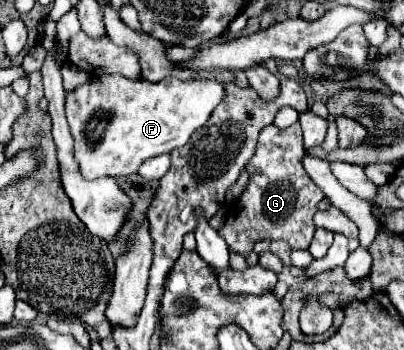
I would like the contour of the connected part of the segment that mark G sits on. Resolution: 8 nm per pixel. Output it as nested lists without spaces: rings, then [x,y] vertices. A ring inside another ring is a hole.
[[[299,123],[287,129],[277,129],[275,125],[269,125],[261,131],[257,151],[247,163],[251,179],[237,199],[235,207],[227,215],[225,225],[219,229],[229,249],[247,255],[249,251],[253,251],[253,245],[259,239],[281,239],[287,241],[291,249],[309,249],[315,233],[313,215],[317,213],[319,203],[325,195],[305,173],[301,163],[303,157],[305,147]]]

